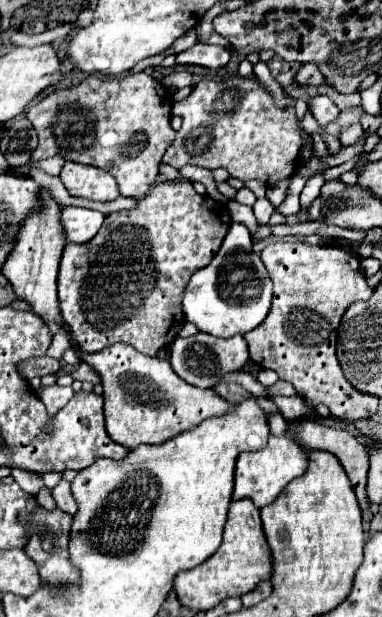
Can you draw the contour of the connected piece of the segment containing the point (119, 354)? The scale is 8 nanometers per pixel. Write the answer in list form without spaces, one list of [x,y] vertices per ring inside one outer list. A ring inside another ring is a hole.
[[[74,342],[72,348],[78,358],[94,368],[102,378],[106,432],[114,442],[130,450],[138,444],[166,442],[176,434],[198,426],[202,420],[224,414],[230,408],[230,404],[214,390],[202,390],[178,378],[166,358],[140,354],[136,348],[122,342],[100,352],[80,352],[80,346]]]

